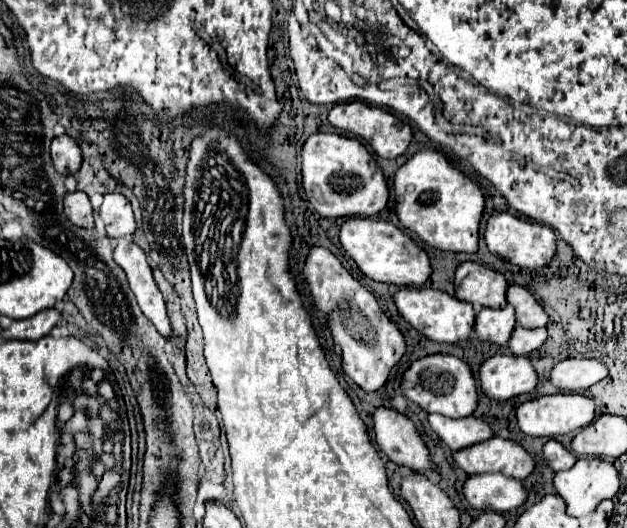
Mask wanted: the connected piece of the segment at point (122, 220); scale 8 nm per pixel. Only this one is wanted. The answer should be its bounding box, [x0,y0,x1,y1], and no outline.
[100,193,136,237]

